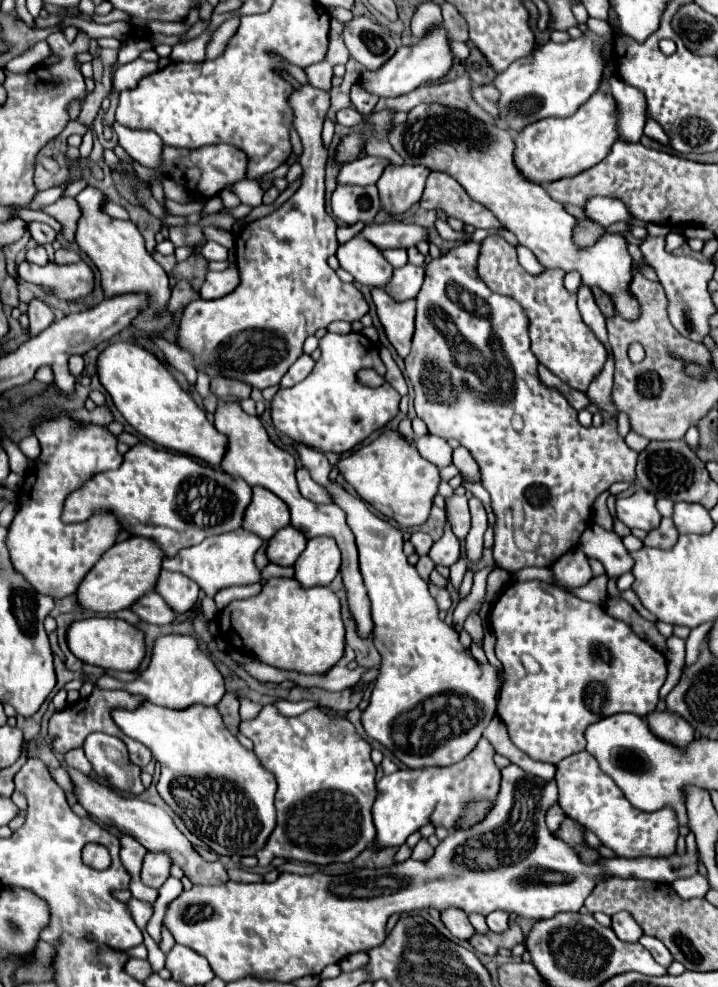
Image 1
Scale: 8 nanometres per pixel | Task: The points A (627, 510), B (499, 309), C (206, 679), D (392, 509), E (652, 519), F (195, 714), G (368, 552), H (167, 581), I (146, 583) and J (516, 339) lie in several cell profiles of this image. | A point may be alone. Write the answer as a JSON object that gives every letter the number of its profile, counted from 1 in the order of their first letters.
{"A":1,"B":2,"C":3,"D":4,"E":1,"F":5,"G":6,"H":7,"I":8,"J":2}

